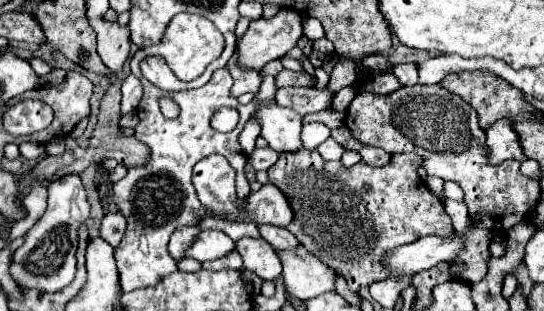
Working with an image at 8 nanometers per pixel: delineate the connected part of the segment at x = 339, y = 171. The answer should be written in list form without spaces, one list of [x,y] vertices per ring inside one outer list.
[[[297,150],[289,154],[279,154],[279,160],[269,168],[269,182],[275,184],[291,204],[293,220],[287,230],[305,246],[311,254],[317,254],[321,262],[337,270],[347,280],[347,286],[353,292],[359,292],[363,286],[371,286],[389,276],[383,266],[383,258],[389,250],[397,246],[417,242],[417,238],[435,234],[449,236],[453,226],[449,214],[445,214],[443,202],[431,194],[431,190],[417,176],[421,156],[417,154],[393,154],[393,160],[385,168],[373,168],[369,164],[355,164],[345,168],[341,162],[327,162],[319,156],[317,150]]]

